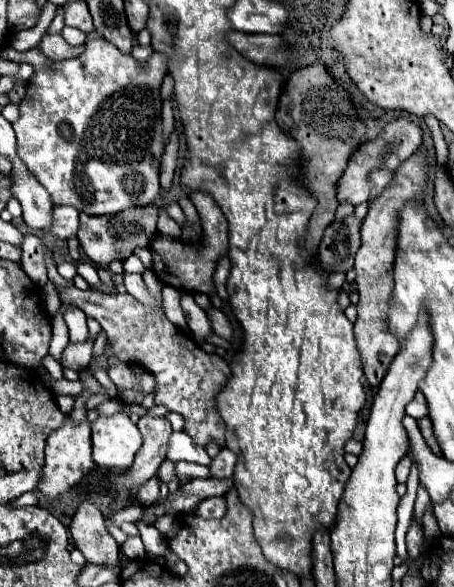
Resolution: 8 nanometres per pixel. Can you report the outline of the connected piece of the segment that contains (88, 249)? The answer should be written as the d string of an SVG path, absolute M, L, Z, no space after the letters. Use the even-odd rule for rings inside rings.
M134 207L128 211L122 211L112 217L94 217L80 213L80 227L78 227L78 239L84 253L98 265L108 265L112 261L124 261L128 259L136 247L150 245L152 237L156 235L156 217L158 209L152 207ZM110 221L112 221L112 233L110 233Z

